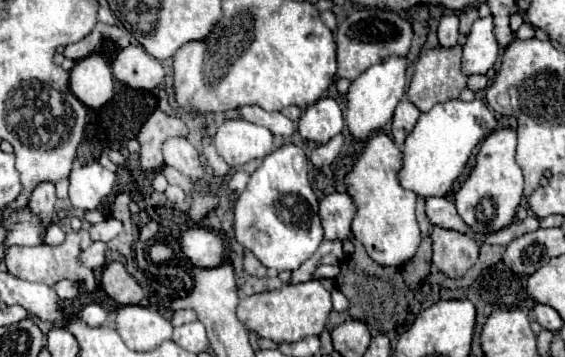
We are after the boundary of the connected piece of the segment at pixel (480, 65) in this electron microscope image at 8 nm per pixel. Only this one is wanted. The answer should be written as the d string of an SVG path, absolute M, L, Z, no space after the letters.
M492 16L478 18L472 26L472 32L468 36L468 42L464 46L464 56L462 56L462 74L472 76L472 74L486 74L496 58L498 58L498 42L494 38L494 24Z

